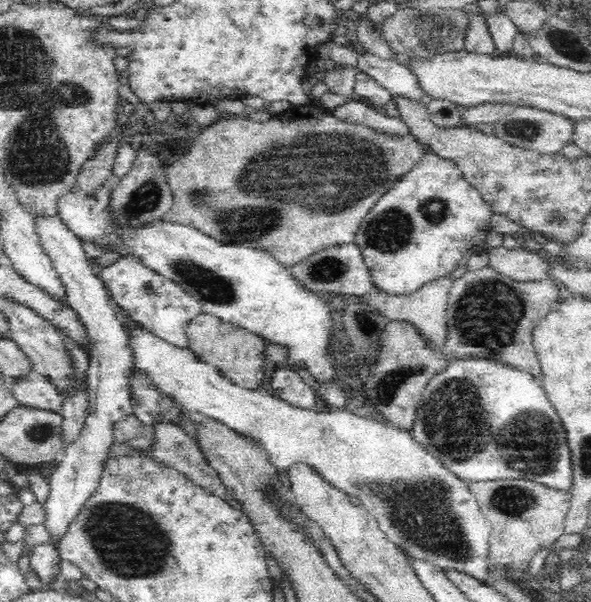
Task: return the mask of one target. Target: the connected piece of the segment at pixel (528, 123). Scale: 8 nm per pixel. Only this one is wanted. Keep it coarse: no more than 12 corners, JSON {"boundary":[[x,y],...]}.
{"boundary":[[514,107],[493,135],[545,155],[572,142],[573,121]]}

